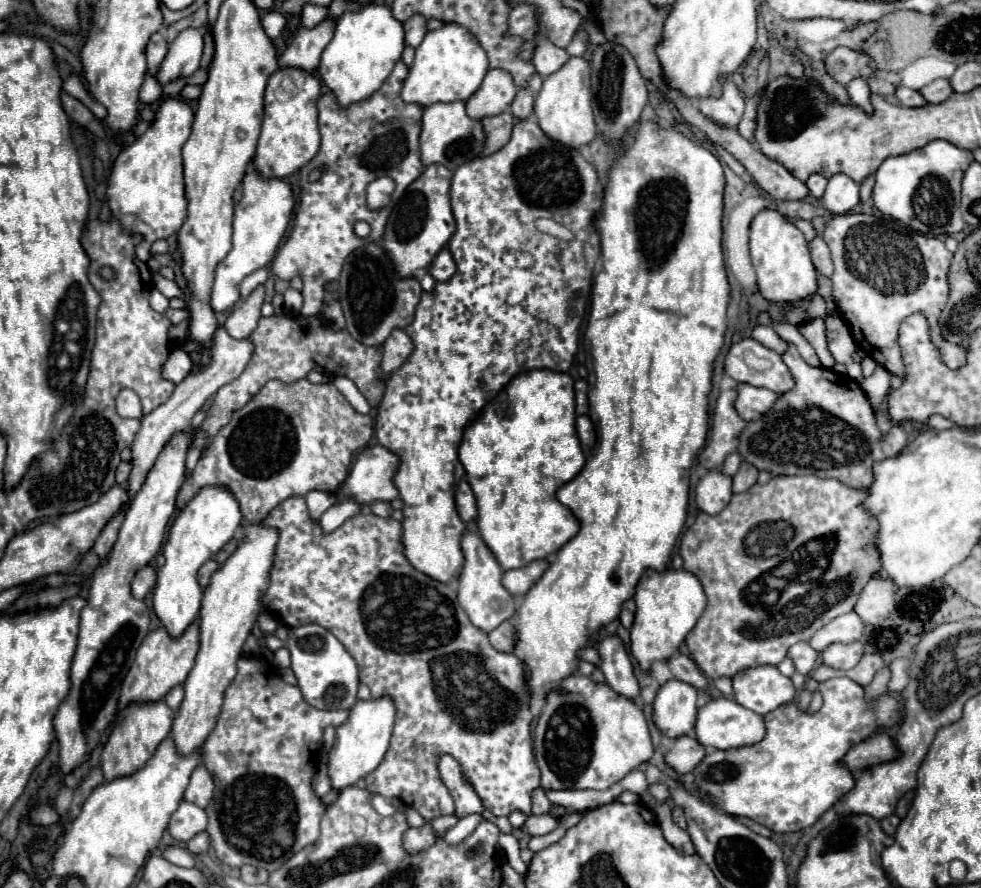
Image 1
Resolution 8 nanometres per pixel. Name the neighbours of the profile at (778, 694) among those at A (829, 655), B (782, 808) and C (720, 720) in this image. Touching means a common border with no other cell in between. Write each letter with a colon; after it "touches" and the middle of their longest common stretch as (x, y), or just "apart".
A: apart
B: touches (778, 707)
C: touches (747, 707)

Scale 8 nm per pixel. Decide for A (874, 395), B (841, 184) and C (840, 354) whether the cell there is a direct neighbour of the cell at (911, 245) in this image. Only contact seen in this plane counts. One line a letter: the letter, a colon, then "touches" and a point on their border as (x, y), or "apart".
A: touches (885, 368)
B: touches (842, 213)
C: touches (844, 321)

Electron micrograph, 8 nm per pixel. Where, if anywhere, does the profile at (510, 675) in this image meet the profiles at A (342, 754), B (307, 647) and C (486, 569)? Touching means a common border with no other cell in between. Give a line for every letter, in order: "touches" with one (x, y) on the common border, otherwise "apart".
A: touches (392, 730)
B: touches (338, 640)
C: touches (467, 613)

